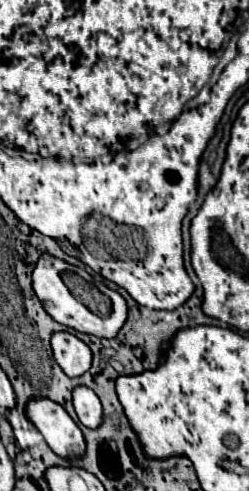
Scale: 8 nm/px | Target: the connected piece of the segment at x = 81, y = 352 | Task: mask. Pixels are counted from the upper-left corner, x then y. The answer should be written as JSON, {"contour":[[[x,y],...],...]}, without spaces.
{"contour":[[[54,333],[52,351],[54,351],[54,359],[68,377],[80,377],[92,365],[90,347],[72,333]]]}

